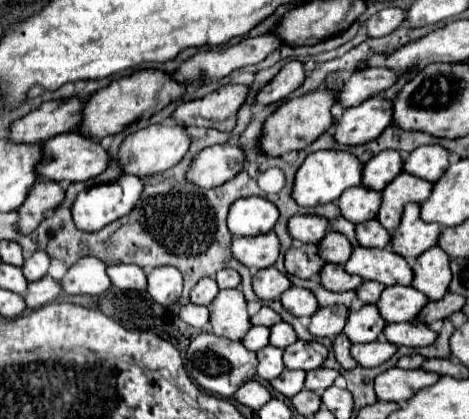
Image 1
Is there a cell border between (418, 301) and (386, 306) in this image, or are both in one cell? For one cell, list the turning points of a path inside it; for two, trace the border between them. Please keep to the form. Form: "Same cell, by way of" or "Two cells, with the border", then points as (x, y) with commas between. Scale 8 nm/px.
Same cell, by way of (397, 314)

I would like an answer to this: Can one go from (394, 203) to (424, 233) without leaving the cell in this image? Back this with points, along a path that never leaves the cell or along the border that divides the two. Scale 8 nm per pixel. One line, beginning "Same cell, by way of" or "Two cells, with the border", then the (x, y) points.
Two cells, with the border (391, 233), (394, 233), (394, 230), (399, 226), (399, 221), (402, 221), (402, 216), (406, 204), (417, 202), (421, 205)

